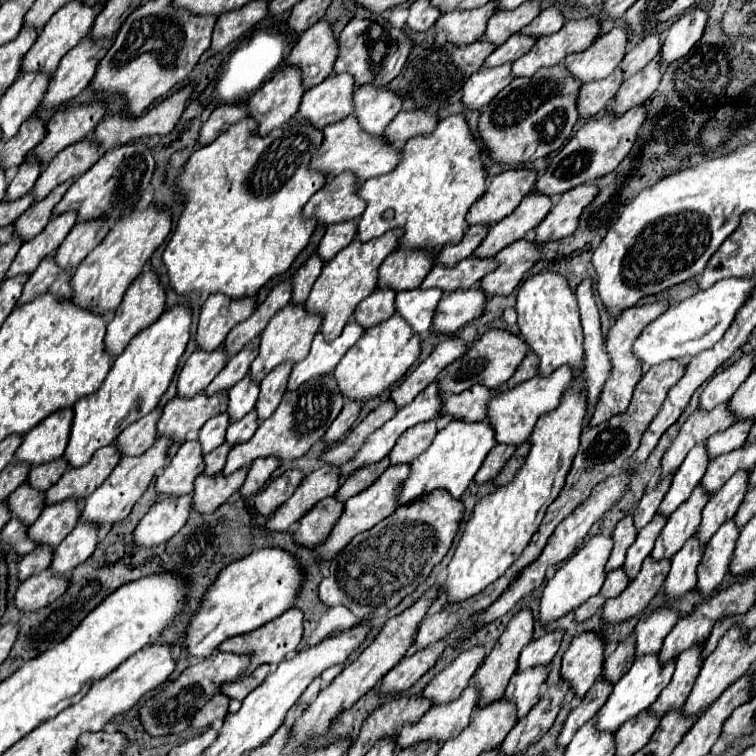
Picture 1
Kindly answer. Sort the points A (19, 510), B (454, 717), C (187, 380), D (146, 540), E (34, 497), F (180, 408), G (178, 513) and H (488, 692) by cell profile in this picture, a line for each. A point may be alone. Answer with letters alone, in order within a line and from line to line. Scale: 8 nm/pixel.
A E
B
C
D G
F
H

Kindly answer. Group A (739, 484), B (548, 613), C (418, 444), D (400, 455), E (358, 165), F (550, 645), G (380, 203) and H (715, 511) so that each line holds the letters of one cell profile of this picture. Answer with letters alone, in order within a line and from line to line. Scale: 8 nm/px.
A H
B
C D
E
F
G

